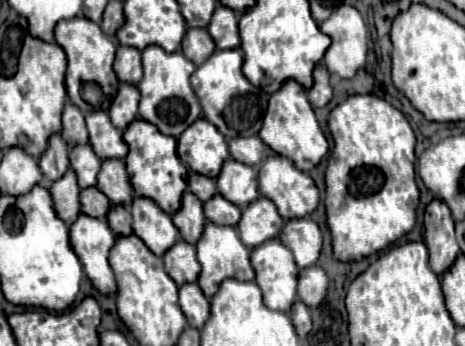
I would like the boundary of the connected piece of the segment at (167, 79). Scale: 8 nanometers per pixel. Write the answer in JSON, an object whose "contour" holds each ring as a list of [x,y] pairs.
{"contour":[[[148,46],[146,50],[142,50],[142,66],[144,66],[144,78],[138,84],[142,96],[140,118],[158,126],[162,134],[178,138],[202,114],[200,102],[190,86],[190,76],[196,70],[196,66],[182,52],[168,54],[160,46]]]}

